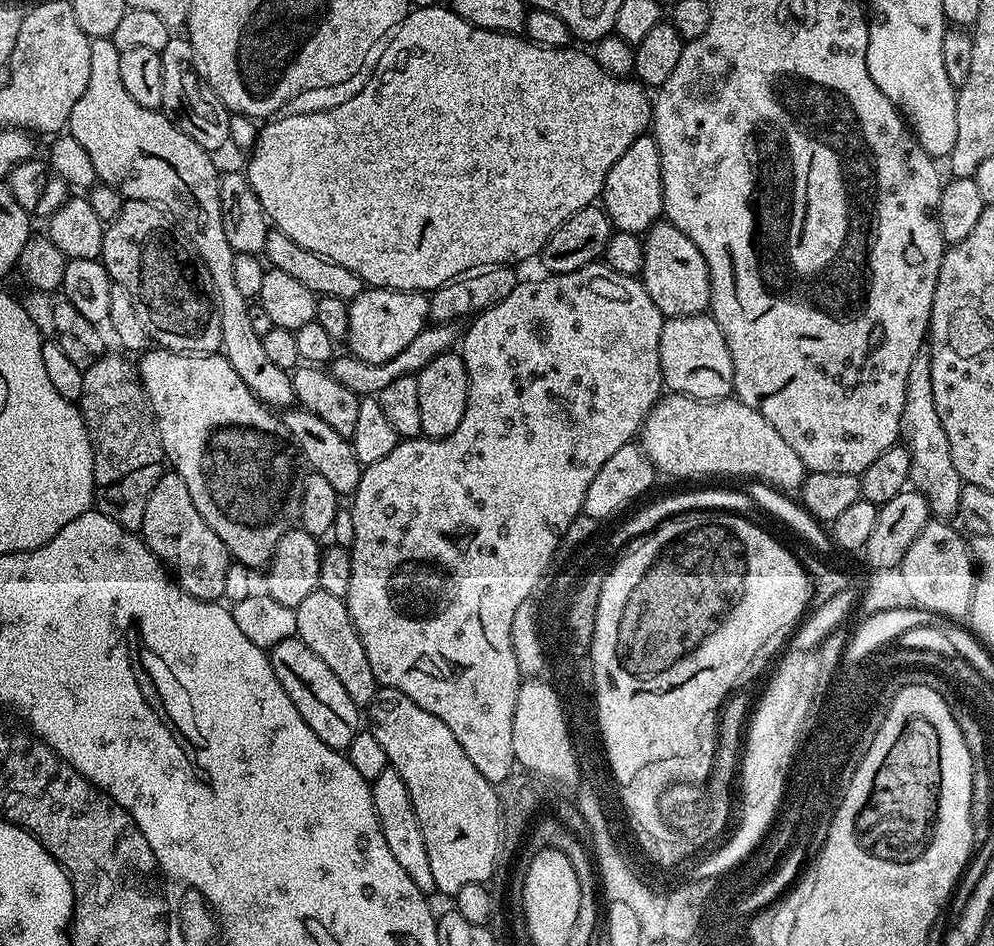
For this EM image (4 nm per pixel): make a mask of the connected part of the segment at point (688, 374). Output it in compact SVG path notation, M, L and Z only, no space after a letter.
M711 314L667 317L662 326L660 361L664 387L669 393L677 392L683 396L692 396L696 400L726 400L733 395L734 362L730 358L730 346L726 346L726 338Z

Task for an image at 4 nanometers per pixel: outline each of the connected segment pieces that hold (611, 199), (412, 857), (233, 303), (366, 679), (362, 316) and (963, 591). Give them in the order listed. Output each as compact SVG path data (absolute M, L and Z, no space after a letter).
M639 136L630 150L626 150L626 154L622 154L622 158L610 166L610 174L606 174L602 193L602 207L617 232L647 233L664 216L662 158L658 154L655 136Z
M389 766L386 770L382 770L382 774L378 774L376 780L371 781L371 786L374 810L382 830L382 838L386 838L386 846L390 846L390 854L394 854L398 866L402 866L402 870L406 870L406 875L414 882L414 886L418 886L418 890L422 890L426 894L435 893L434 873L430 870L430 858L426 855L426 838L422 838L422 826L418 822L418 814L414 814L414 806L410 802L406 782L402 782L402 774L398 774L398 770Z
M109 37L90 39L90 82L86 86L86 90L82 90L82 98L78 98L78 102L74 102L74 110L70 110L66 132L67 135L78 138L78 143L86 149L86 154L90 154L90 162L94 162L94 170L96 171L96 178L99 183L114 186L114 190L121 192L125 200L145 200L156 205L158 208L163 208L172 217L176 227L184 233L185 238L192 243L193 250L202 258L202 262L212 279L214 302L218 306L218 322L222 322L222 342L220 343L222 354L230 362L230 366L234 366L234 370L238 370L238 378L242 378L242 382L246 382L246 386L250 386L252 393L260 400L263 400L265 404L276 410L287 410L293 407L296 395L294 394L294 386L292 385L289 369L279 368L274 366L274 362L270 362L270 357L266 355L266 350L262 346L262 336L254 334L254 325L250 323L249 297L243 296L238 291L238 286L234 283L234 262L238 253L232 249L230 242L226 242L226 229L222 226L222 202L218 194L221 173L219 171L216 172L216 164L212 161L214 159L213 153L206 151L202 146L198 146L198 142L194 142L194 138L186 138L186 134L182 134L182 130L178 130L178 126L174 126L174 122L168 119L163 111L153 110L146 106L138 106L138 102L134 102L134 98L130 98L130 93L126 91L126 86L122 86L120 51L118 46L114 46L114 42Z
M317 586L313 592L306 594L304 601L296 607L295 614L295 635L298 639L306 642L306 646L310 646L310 650L314 650L314 654L318 654L318 658L334 670L338 682L342 682L346 694L350 694L356 704L371 705L376 699L378 685L374 670L370 670L370 658L366 658L366 646L362 646L362 638L358 638L358 630L354 630L345 598L334 598L334 594L326 594L326 590Z
M365 287L364 291L353 298L348 305L347 351L366 363L386 363L396 354L401 354L429 323L428 301L429 297L422 292L399 292L393 288Z
M939 518L929 519L922 534L918 534L910 550L906 550L906 558L900 563L899 570L906 580L906 588L915 607L949 618L967 617L972 610L977 573L969 541L963 540L952 526Z

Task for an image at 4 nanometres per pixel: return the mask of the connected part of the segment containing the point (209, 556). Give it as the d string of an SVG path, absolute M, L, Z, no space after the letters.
M165 471L158 486L154 486L154 491L150 494L150 502L146 502L146 518L142 518L142 539L148 549L166 565L180 587L185 588L194 598L216 602L226 590L226 570L230 563L228 548L222 538L216 540L218 534L212 536L214 530L208 532L210 526L204 528L206 518L202 518L202 514L196 516L196 513L198 510L194 506L194 498L190 498L190 490L186 490L186 482L182 482L175 471Z

